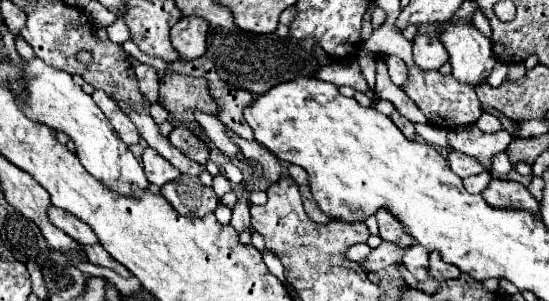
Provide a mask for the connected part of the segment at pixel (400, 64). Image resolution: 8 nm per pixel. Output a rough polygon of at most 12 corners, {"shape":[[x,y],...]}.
{"shape":[[388,57],[388,73],[394,85],[408,79],[406,63],[400,57]]}

